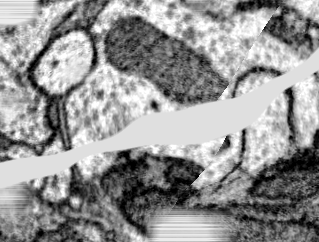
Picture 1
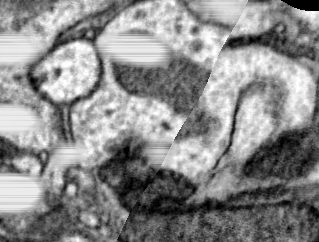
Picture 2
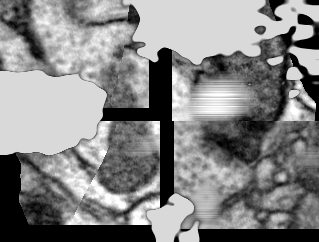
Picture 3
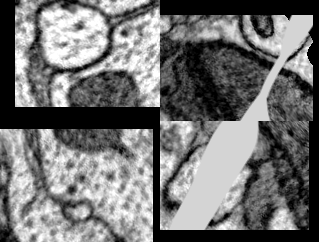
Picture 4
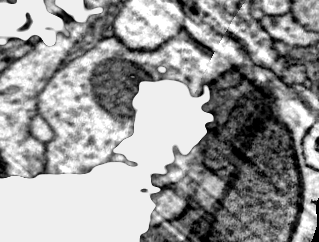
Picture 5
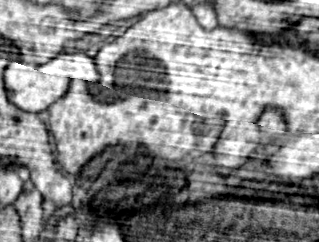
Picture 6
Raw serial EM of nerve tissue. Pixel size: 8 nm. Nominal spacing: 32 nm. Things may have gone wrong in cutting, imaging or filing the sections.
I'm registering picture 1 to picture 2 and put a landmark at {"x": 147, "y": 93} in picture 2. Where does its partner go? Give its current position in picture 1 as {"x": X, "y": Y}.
{"x": 136, "y": 71}

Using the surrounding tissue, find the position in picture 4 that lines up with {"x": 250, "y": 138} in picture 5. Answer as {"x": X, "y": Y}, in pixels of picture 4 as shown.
{"x": 211, "y": 79}

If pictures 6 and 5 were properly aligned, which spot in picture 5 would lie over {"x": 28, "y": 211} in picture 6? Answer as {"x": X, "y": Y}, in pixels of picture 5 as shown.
{"x": 293, "y": 30}

